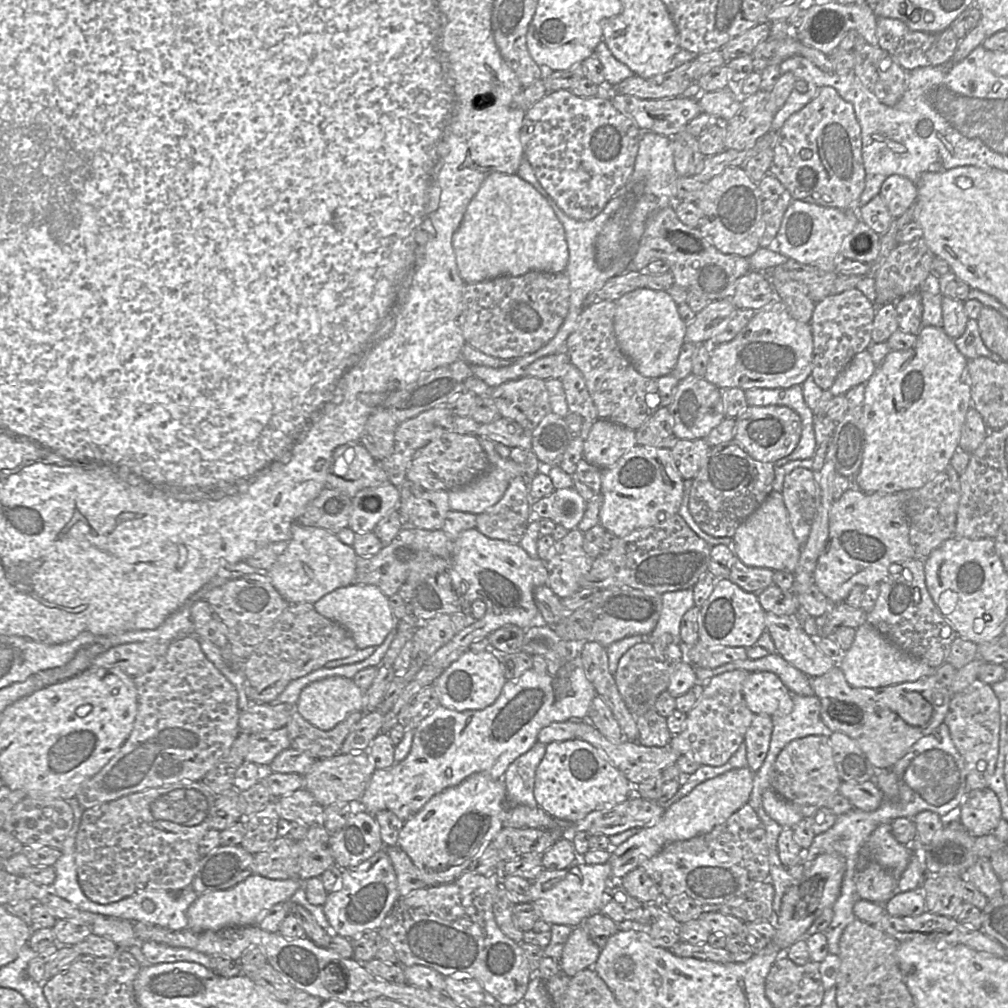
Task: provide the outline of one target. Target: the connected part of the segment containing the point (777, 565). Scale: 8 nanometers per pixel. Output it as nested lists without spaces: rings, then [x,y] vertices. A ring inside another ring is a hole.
[[[771,491],[764,502],[739,525],[732,539],[733,551],[745,565],[794,573],[802,545],[794,535],[781,492]]]

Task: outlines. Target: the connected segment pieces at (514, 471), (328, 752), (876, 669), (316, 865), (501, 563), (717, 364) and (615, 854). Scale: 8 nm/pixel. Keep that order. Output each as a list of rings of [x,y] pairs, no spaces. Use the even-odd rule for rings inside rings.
[[[479,437],[479,442],[488,457],[490,467],[474,481],[446,491],[451,510],[479,515],[503,497],[513,478],[524,475],[524,466],[502,457],[489,438]]]
[[[296,710],[285,725],[290,748],[302,751],[316,760],[331,758],[339,753],[346,737],[363,715],[363,712],[355,711],[333,729],[323,731],[306,721]]]
[[[868,622],[856,628],[853,643],[843,653],[838,665],[846,681],[855,688],[878,688],[913,682],[935,672],[927,663],[899,649]]]
[[[324,825],[312,826],[297,843],[298,879],[305,882],[309,878],[320,877],[329,867],[335,865],[330,849],[330,834]]]
[[[477,528],[464,530],[453,541],[450,564],[452,570],[467,583],[465,600],[471,604],[482,600],[486,604],[486,613],[429,656],[427,664],[445,669],[458,660],[475,640],[487,637],[505,625],[527,630],[544,623],[534,602],[533,592],[538,586],[548,585],[548,571],[543,560],[530,557],[519,544],[488,538]]]
[[[776,298],[771,304],[755,311],[747,325],[729,342],[712,346],[704,379],[728,389],[789,388],[811,375],[813,335],[810,323],[794,319],[785,303]]]
[[[744,767],[730,770],[696,786],[688,795],[666,808],[661,819],[653,826],[641,828],[625,842],[610,849],[607,863],[611,868],[612,882],[621,880],[669,843],[689,840],[724,823],[749,801],[753,779],[754,772],[749,767]]]

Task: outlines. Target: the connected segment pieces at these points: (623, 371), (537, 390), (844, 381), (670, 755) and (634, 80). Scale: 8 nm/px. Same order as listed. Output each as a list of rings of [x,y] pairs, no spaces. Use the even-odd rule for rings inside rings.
[[[600,300],[585,306],[563,350],[582,373],[599,418],[638,429],[660,405],[657,378],[640,374],[622,353],[614,331],[616,302]]]
[[[523,376],[492,388],[490,395],[499,415],[533,430],[551,411],[545,380]]]
[[[868,350],[856,354],[845,369],[837,376],[831,388],[832,395],[845,395],[850,389],[865,384],[877,366]]]
[[[588,720],[577,723],[577,738],[594,746],[626,779],[637,786],[645,779],[661,772],[667,766],[675,765],[681,756],[669,745],[663,747],[646,747],[635,741],[625,740],[622,743],[612,743],[605,738]]]
[[[691,62],[683,63],[662,76],[642,78],[636,74],[611,86],[619,94],[629,94],[642,99],[661,99],[680,97],[693,83],[686,71]]]

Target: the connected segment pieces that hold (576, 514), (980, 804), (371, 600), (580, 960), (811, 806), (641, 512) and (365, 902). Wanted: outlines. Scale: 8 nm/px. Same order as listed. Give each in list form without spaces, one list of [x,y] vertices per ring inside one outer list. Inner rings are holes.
[[[574,487],[554,489],[550,495],[532,501],[532,512],[538,518],[548,518],[572,530],[583,518],[586,504],[587,501]]]
[[[990,788],[965,793],[953,817],[973,836],[992,833],[1002,818],[998,797]]]
[[[355,584],[340,587],[326,594],[313,605],[320,615],[346,628],[358,649],[381,645],[399,621],[392,613],[388,598],[374,585]]]
[[[582,923],[572,928],[566,940],[561,958],[560,969],[569,977],[587,968],[593,967],[597,961],[601,948],[590,938]]]
[[[823,735],[806,736],[786,745],[777,756],[770,777],[771,788],[796,807],[804,819],[825,807],[828,800],[838,793],[841,782],[829,737]]]
[[[636,444],[613,466],[602,470],[600,493],[603,496],[603,504],[599,512],[599,524],[617,537],[624,537],[634,530],[653,526],[679,512],[683,490],[684,479],[669,448]]]
[[[385,845],[358,866],[342,870],[340,886],[328,893],[323,910],[334,934],[353,939],[366,930],[377,930],[380,927],[400,898],[397,878]]]

